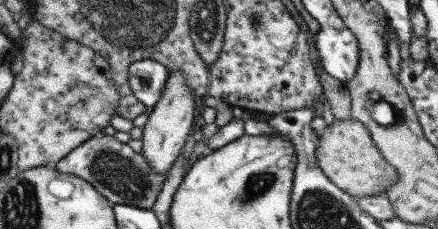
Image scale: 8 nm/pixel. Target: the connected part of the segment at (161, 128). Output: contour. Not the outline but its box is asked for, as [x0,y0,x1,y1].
[141,71,198,174]

